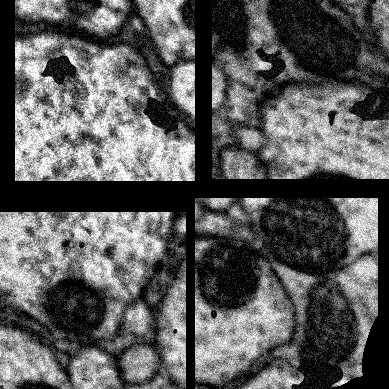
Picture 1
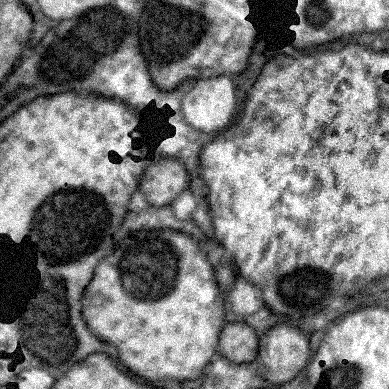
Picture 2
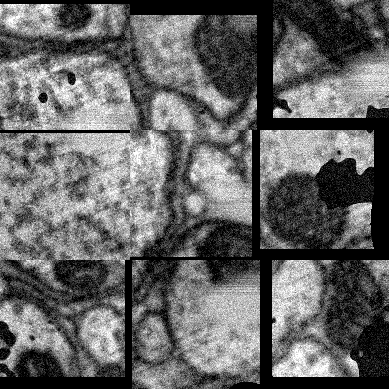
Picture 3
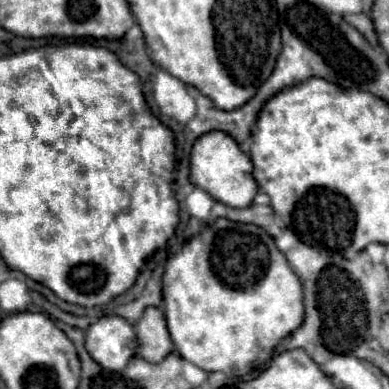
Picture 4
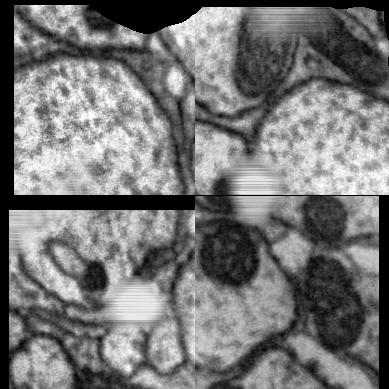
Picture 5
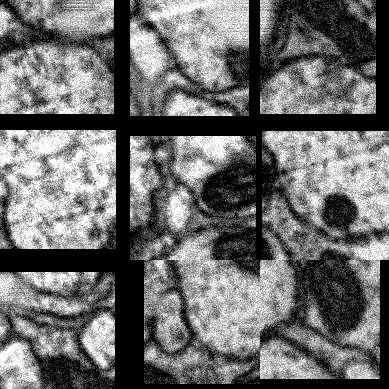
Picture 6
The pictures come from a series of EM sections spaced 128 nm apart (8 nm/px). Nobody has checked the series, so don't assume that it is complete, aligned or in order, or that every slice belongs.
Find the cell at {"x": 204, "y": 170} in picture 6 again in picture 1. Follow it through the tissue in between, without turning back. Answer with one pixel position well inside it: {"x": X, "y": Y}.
{"x": 244, "y": 170}

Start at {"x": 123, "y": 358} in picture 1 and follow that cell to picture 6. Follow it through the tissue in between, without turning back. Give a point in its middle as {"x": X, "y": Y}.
{"x": 170, "y": 331}

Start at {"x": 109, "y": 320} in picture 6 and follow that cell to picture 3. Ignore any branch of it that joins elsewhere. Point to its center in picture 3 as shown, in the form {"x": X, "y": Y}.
{"x": 105, "y": 334}

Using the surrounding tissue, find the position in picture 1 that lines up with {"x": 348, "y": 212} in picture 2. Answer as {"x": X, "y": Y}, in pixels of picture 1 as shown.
{"x": 31, "y": 229}

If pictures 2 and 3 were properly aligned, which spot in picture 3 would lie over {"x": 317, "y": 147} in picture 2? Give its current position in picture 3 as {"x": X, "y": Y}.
{"x": 71, "y": 150}

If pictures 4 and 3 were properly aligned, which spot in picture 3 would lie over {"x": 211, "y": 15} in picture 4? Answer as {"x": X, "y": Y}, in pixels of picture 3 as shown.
{"x": 208, "y": 29}

